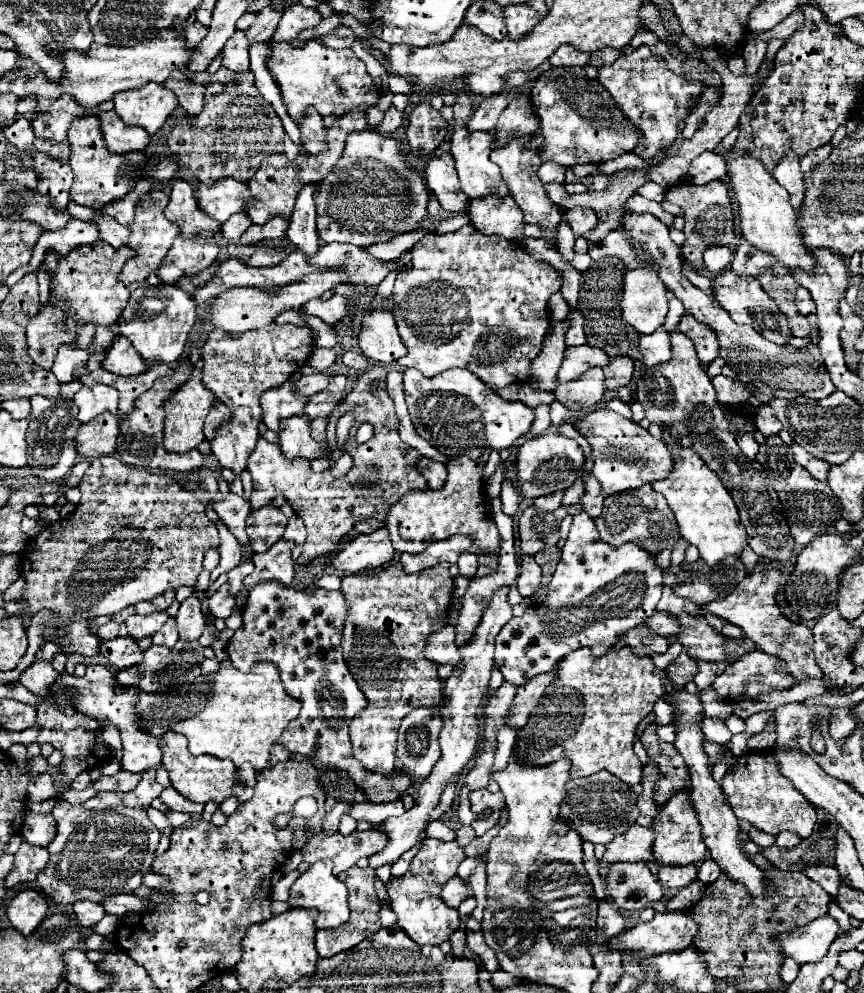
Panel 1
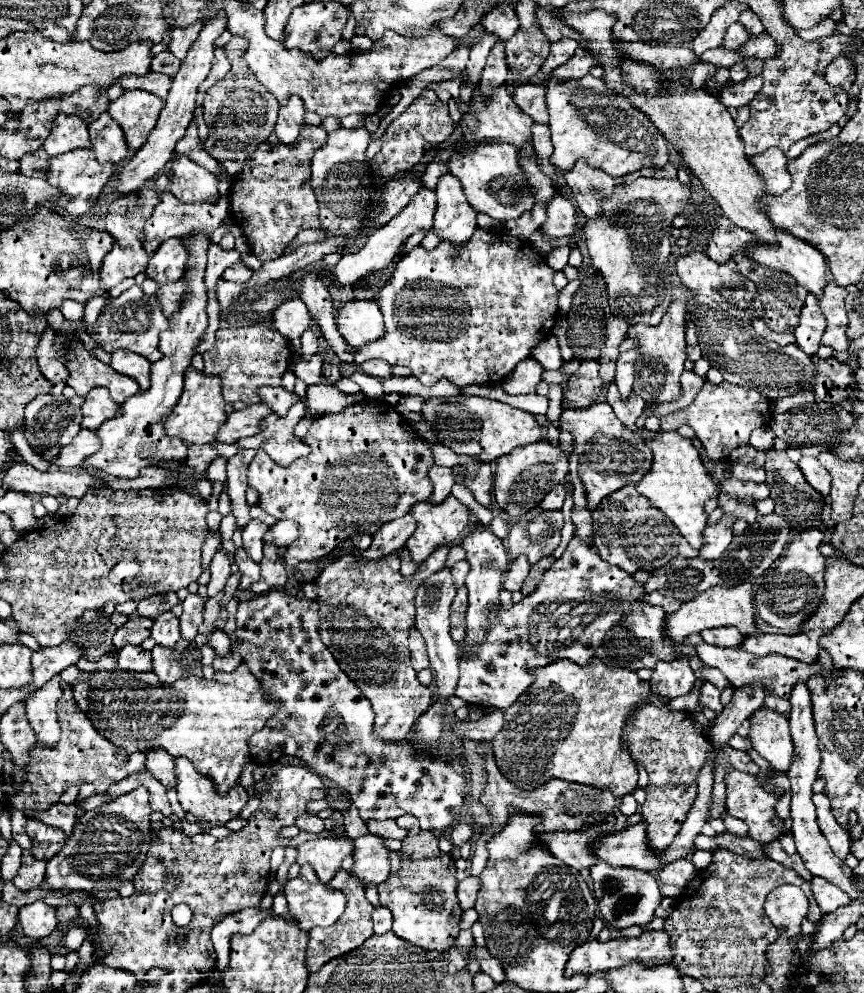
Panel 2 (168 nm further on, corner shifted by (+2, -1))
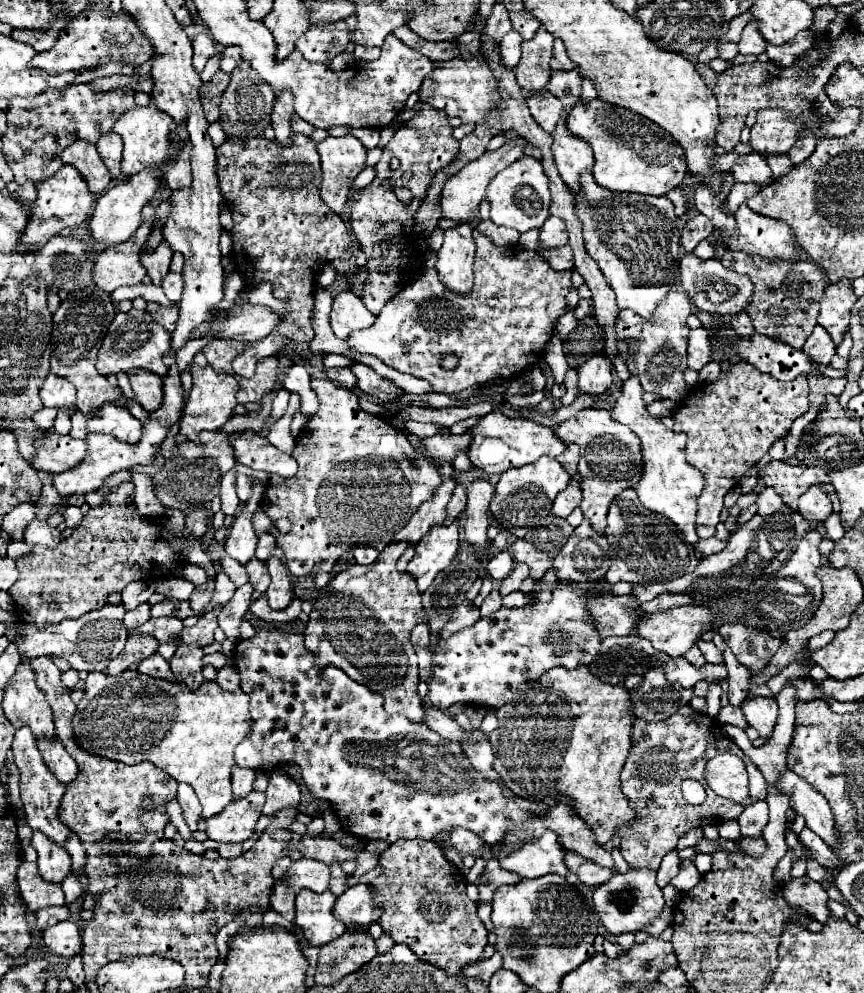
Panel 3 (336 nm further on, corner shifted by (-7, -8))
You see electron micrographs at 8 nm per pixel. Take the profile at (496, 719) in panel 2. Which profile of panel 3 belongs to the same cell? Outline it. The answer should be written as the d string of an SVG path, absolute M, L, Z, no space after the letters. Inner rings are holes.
M429 706L425 710L425 724L429 726L429 730L437 732L445 740L453 740L453 742L463 740L463 730L459 730L459 726L455 726L455 720L441 710L433 710L433 706Z

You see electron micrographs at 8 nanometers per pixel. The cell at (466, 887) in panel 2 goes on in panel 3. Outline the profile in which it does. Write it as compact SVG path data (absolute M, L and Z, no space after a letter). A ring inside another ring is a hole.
M495 858L487 860L487 866L483 870L483 874L479 876L479 900L481 902L491 902L493 894L499 886L503 884L519 884L521 878L515 872L507 872L503 868L499 868L499 862Z

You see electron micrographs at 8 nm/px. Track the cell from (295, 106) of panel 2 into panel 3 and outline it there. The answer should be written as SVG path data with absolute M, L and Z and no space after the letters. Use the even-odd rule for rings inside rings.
M289 90L277 94L273 112L271 112L271 126L275 130L275 140L281 146L291 146L291 114L293 114L293 98Z

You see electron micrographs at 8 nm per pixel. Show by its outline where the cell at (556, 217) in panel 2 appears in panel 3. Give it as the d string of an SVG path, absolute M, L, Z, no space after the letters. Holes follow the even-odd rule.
M549 216L547 222L543 224L543 230L539 228L539 248L541 250L549 250L549 248L565 246L565 244L567 244L565 224L559 218Z

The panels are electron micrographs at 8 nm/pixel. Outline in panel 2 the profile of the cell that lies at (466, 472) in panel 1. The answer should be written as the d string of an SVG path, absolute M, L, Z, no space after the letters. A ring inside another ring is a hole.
M448 495L442 503L416 503L408 511L416 521L416 531L406 541L406 549L410 551L416 563L426 561L426 557L446 539L458 539L458 535L466 533L470 511L454 497Z

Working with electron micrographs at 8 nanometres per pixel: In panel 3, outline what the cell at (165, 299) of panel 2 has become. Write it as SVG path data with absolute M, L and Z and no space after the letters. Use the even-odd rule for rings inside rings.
M149 302L147 308L145 308L145 312L149 312L151 318L153 318L153 322L161 324L167 332L175 330L175 322L177 322L177 314L179 314L175 308L163 308L163 306L155 304L155 302Z

